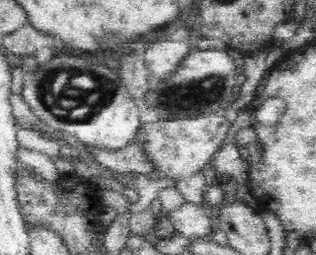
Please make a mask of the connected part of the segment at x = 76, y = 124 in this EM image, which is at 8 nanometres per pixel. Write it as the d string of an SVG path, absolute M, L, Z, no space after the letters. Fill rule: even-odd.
M60 52L59 57L55 56L45 68L37 68L36 72L32 74L24 74L21 96L41 119L41 122L55 130L61 130L65 134L74 136L89 147L119 150L134 142L139 128L142 126L141 117L136 100L129 95L117 70L101 66L85 56L71 56L71 54ZM79 70L81 72L95 72L95 74L103 76L103 78L98 78L99 87L103 89L103 96L109 100L99 100L101 96L98 92L82 94L82 89L69 87L68 83L72 74L81 73Z

